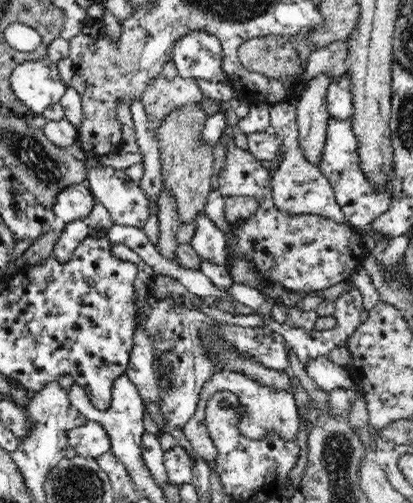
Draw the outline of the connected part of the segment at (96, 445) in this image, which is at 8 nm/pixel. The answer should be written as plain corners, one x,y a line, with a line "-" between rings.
87,420
85,425
66,431
66,438
68,446
85,458
98,459
103,453
112,450
108,431
93,420

